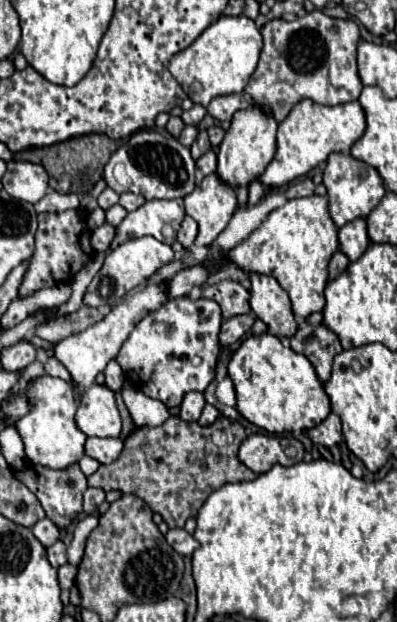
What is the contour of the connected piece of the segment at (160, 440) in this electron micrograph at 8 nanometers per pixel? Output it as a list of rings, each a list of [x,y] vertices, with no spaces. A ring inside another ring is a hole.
[[[170,417],[160,427],[138,427],[124,441],[122,455],[88,477],[90,487],[138,495],[154,513],[160,513],[170,529],[184,527],[188,517],[196,517],[206,497],[232,481],[252,481],[252,471],[238,459],[238,447],[246,439],[244,427],[228,417],[218,417],[210,427]],[[228,429],[234,435],[230,445],[218,447],[212,441],[214,431]]]

